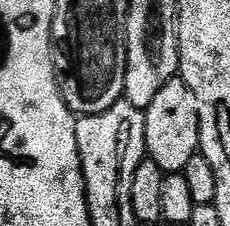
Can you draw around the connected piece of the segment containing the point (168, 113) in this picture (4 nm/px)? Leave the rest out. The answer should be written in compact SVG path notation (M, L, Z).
M176 76L153 96L153 104L146 110L145 140L147 154L164 174L178 174L183 171L185 164L193 160L193 156L200 153L199 148L199 113L195 97L189 87L183 83L182 77Z

